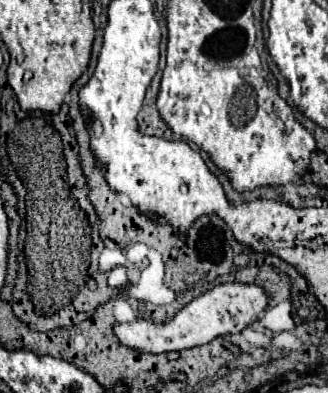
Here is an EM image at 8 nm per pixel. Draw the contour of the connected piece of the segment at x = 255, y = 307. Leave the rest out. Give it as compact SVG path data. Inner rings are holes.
M220 283L206 291L204 295L198 295L194 299L194 307L180 309L172 319L164 323L156 323L152 319L134 319L130 323L116 323L114 335L116 339L138 351L138 353L168 353L168 351L182 351L192 349L204 343L210 343L212 339L228 333L240 333L248 325L258 321L258 315L268 307L270 295L260 285L246 285L246 283Z

